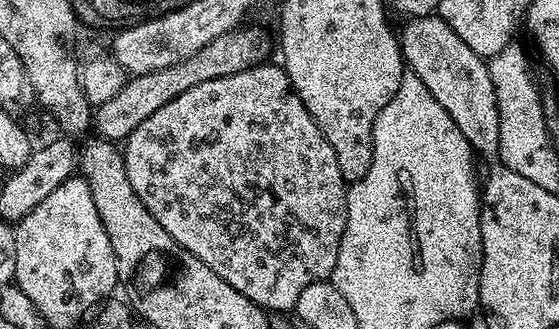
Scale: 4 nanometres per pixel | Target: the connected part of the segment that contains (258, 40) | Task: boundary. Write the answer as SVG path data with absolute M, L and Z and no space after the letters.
M246 26L237 27L224 36L218 36L213 43L202 47L190 59L183 60L174 67L131 76L117 95L95 108L92 124L93 130L97 131L95 134L113 143L127 140L129 134L137 129L138 124L145 122L160 107L165 106L190 87L198 83L209 82L212 78L238 74L242 70L263 64L269 58L267 55L270 51L270 39L260 28Z

